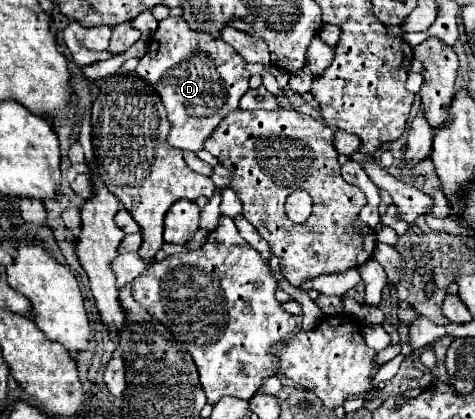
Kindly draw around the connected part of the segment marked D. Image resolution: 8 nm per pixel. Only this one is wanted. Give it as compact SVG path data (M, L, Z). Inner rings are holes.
M167 17L159 21L157 31L149 37L149 51L143 55L139 61L135 75L143 81L147 81L153 91L161 97L165 109L167 109L167 119L171 123L171 131L167 135L167 143L175 149L187 149L187 151L199 151L203 145L203 139L211 135L211 129L219 125L219 121L235 111L239 105L239 99L249 91L249 73L247 73L247 61L223 39L213 39L207 33L191 33L187 29L187 23L181 17Z

